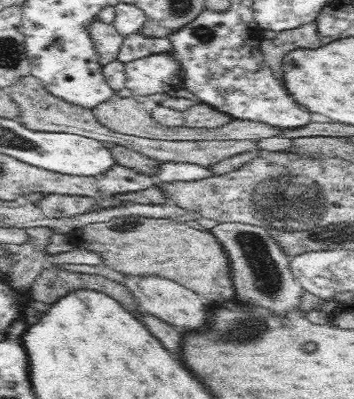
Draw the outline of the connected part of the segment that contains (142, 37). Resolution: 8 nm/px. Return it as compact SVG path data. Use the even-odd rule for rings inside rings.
M142 31L129 32L116 53L115 59L122 64L126 64L135 58L152 54L154 51L164 51L172 49L171 43L158 35L149 35Z

